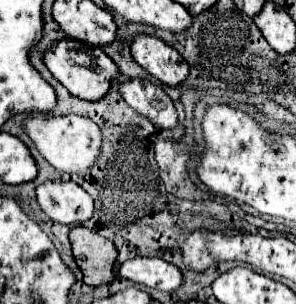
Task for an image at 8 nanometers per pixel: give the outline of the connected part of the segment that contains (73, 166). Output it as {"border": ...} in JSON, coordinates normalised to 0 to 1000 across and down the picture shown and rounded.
{"border":[[[162,382],[162,388],[101,388],[81,408],[88,441],[122,474],[128,500],[203,566],[223,572],[277,572],[304,559],[345,493],[345,434],[324,401],[284,382]]]}

